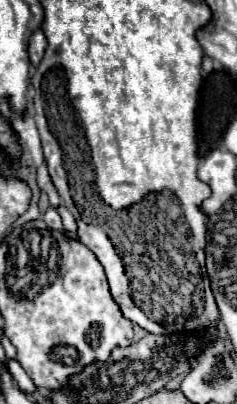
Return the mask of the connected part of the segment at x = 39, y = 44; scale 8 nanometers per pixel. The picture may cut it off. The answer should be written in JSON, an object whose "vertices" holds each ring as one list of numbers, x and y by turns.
{"vertices":[[35,30,29,38,29,60,33,66,37,66,43,58,43,52,45,52,45,46,47,46,47,40,45,40,45,34,41,30]]}

